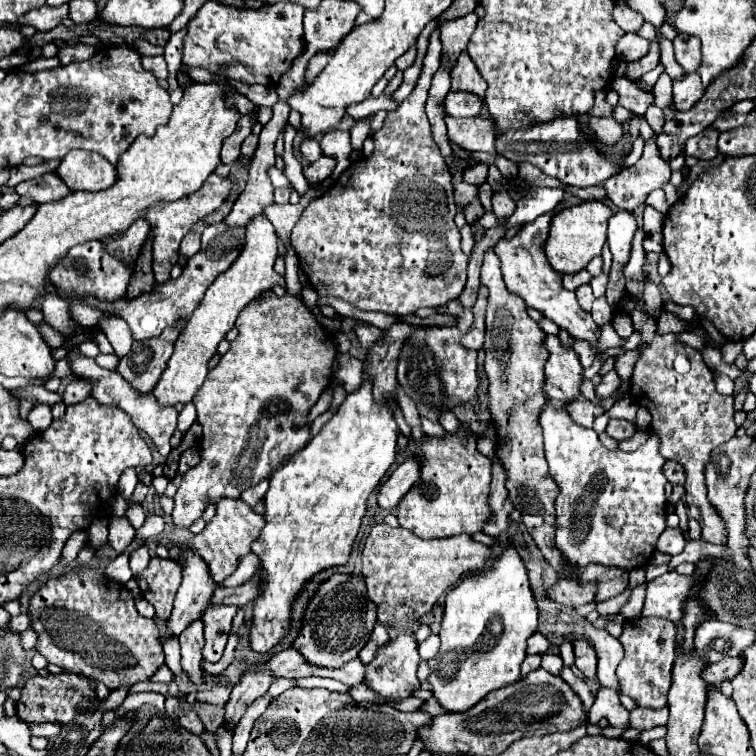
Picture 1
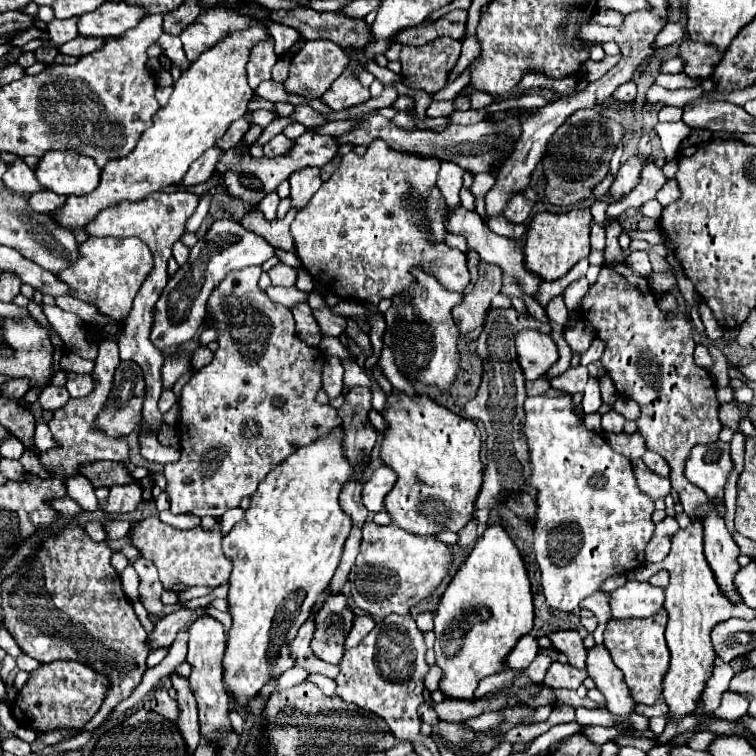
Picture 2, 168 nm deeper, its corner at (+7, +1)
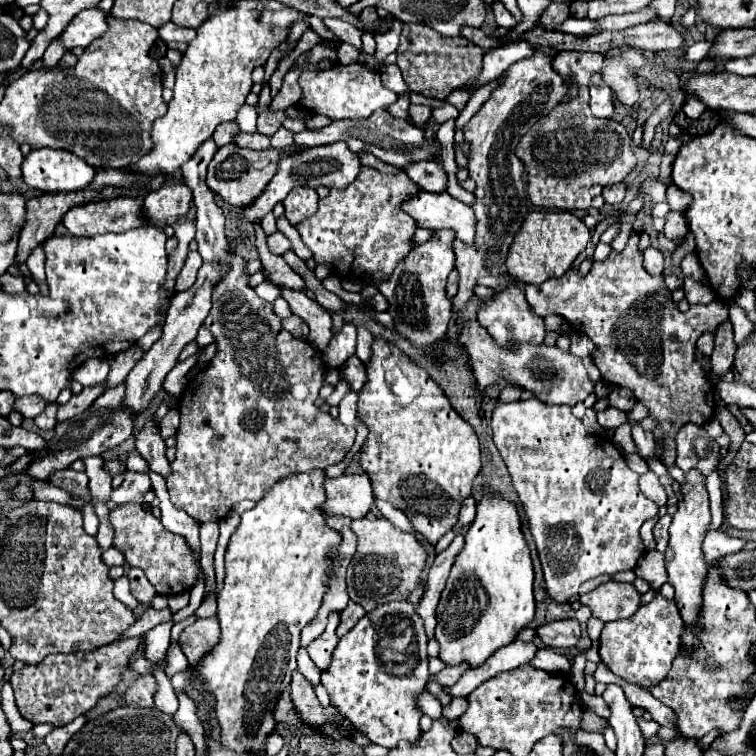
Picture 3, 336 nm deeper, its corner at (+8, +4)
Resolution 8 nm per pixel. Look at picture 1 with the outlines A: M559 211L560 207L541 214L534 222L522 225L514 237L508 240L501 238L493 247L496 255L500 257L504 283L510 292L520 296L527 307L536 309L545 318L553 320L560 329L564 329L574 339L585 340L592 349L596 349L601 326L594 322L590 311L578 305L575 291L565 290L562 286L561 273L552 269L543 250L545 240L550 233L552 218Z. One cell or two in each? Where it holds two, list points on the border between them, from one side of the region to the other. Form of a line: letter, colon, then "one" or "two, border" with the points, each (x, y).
A: one

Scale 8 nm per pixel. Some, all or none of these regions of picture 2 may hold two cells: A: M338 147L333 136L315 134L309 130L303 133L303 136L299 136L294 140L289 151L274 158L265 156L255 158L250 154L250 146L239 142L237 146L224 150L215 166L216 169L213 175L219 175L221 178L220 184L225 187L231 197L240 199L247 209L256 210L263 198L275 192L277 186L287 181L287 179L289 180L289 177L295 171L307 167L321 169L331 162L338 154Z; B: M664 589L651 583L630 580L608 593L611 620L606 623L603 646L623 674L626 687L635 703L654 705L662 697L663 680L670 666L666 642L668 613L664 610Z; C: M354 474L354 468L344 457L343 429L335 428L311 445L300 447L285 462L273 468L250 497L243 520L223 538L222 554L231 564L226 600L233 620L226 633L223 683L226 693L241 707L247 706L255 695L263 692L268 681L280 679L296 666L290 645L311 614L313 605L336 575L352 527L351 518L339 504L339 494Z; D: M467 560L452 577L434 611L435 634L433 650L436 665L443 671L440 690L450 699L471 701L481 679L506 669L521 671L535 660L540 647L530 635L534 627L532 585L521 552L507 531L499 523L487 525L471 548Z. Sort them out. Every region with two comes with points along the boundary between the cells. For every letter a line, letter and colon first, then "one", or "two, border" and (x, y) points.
A: one
B: two, border (663, 610), (661, 609), (646, 617), (612, 618)
C: one
D: two, border (529, 634), (525, 634), (506, 655), (504, 658), (504, 666), (506, 668)

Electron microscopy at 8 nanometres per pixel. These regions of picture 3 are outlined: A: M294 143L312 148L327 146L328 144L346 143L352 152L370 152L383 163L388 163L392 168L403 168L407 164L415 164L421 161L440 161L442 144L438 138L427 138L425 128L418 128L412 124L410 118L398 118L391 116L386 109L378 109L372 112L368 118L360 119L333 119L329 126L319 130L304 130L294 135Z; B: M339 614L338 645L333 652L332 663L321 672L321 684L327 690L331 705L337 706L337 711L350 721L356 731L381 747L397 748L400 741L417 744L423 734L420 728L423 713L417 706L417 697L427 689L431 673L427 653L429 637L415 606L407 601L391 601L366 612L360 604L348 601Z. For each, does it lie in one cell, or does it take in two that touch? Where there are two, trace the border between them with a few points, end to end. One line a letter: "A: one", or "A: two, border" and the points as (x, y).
A: one
B: two, border (367, 613), (353, 626), (339, 639)

